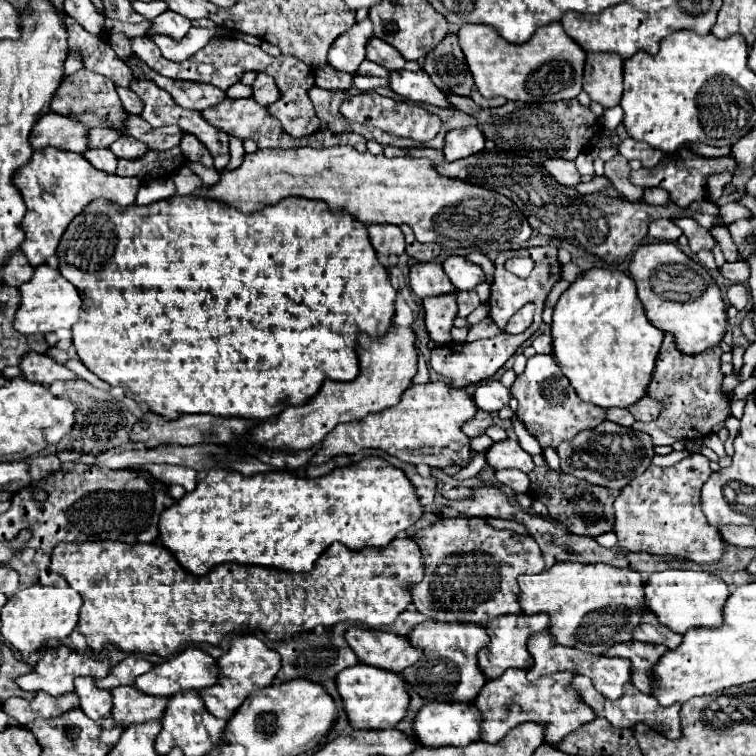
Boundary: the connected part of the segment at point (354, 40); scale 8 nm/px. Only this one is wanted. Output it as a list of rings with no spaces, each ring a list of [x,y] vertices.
[[[365,19],[363,23],[355,23],[329,47],[329,65],[337,71],[355,73],[359,63],[365,59],[365,43],[371,35],[373,25],[369,19]]]

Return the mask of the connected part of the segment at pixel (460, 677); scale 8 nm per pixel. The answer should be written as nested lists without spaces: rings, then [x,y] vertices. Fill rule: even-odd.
[[[423,621],[411,633],[409,641],[423,649],[419,671],[403,671],[407,683],[425,699],[437,701],[473,701],[479,689],[485,685],[487,677],[483,675],[477,653],[489,645],[489,637],[483,625],[461,625],[461,623],[439,623]]]

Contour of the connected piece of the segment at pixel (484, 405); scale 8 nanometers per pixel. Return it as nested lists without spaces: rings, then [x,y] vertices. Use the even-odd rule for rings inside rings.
[[[487,379],[487,381],[477,385],[475,403],[483,411],[497,413],[501,407],[505,407],[509,403],[509,399],[511,399],[509,389],[501,381],[497,381],[497,379]]]

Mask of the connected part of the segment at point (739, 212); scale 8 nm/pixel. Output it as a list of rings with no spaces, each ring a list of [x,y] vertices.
[[[737,201],[721,205],[721,225],[729,225],[729,223],[733,223],[737,219],[745,219],[745,217],[749,217],[749,209],[739,205]]]

